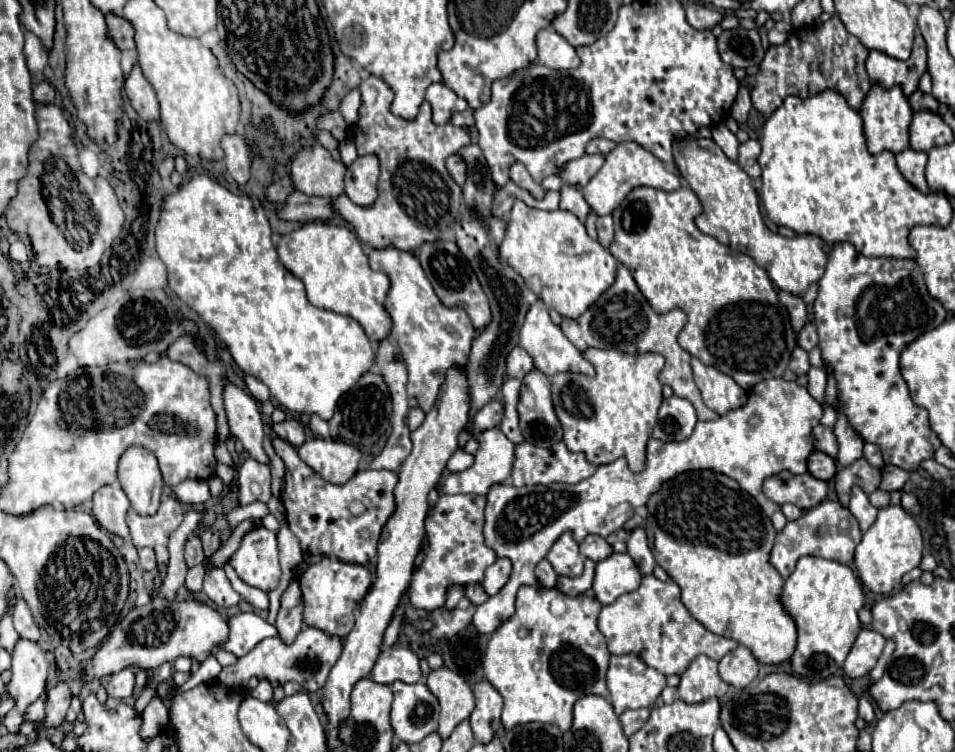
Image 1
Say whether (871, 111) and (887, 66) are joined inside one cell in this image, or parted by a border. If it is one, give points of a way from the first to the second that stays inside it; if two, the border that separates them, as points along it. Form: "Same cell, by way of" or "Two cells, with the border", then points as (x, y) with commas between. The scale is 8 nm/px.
Two cells, with the border (872, 82), (879, 83), (879, 85), (882, 85), (887, 89), (891, 89), (891, 87), (894, 86), (901, 86), (903, 93), (908, 98)

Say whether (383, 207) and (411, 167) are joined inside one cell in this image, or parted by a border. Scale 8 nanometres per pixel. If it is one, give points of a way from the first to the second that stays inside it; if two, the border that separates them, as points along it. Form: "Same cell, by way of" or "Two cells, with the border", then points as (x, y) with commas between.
Same cell, by way of (397, 184)

